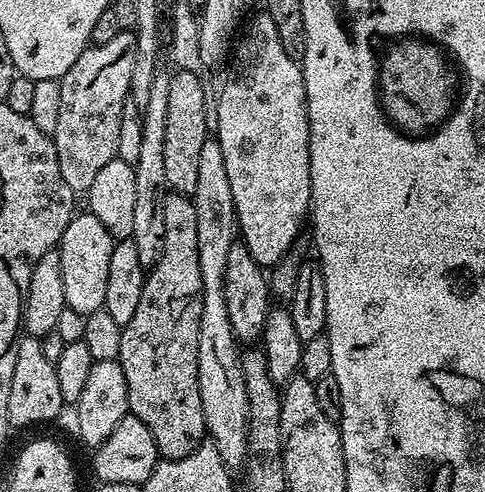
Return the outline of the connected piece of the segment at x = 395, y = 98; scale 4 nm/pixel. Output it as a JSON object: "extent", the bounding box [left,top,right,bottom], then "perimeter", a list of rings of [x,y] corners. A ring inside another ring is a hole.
{"extent":[369,30,469,142],"perimeter":[[[373,30],[369,54],[373,54],[373,102],[381,122],[405,142],[437,138],[453,122],[469,90],[469,74],[465,74],[461,58],[441,38],[421,30],[405,30],[405,34],[377,34]]]}

